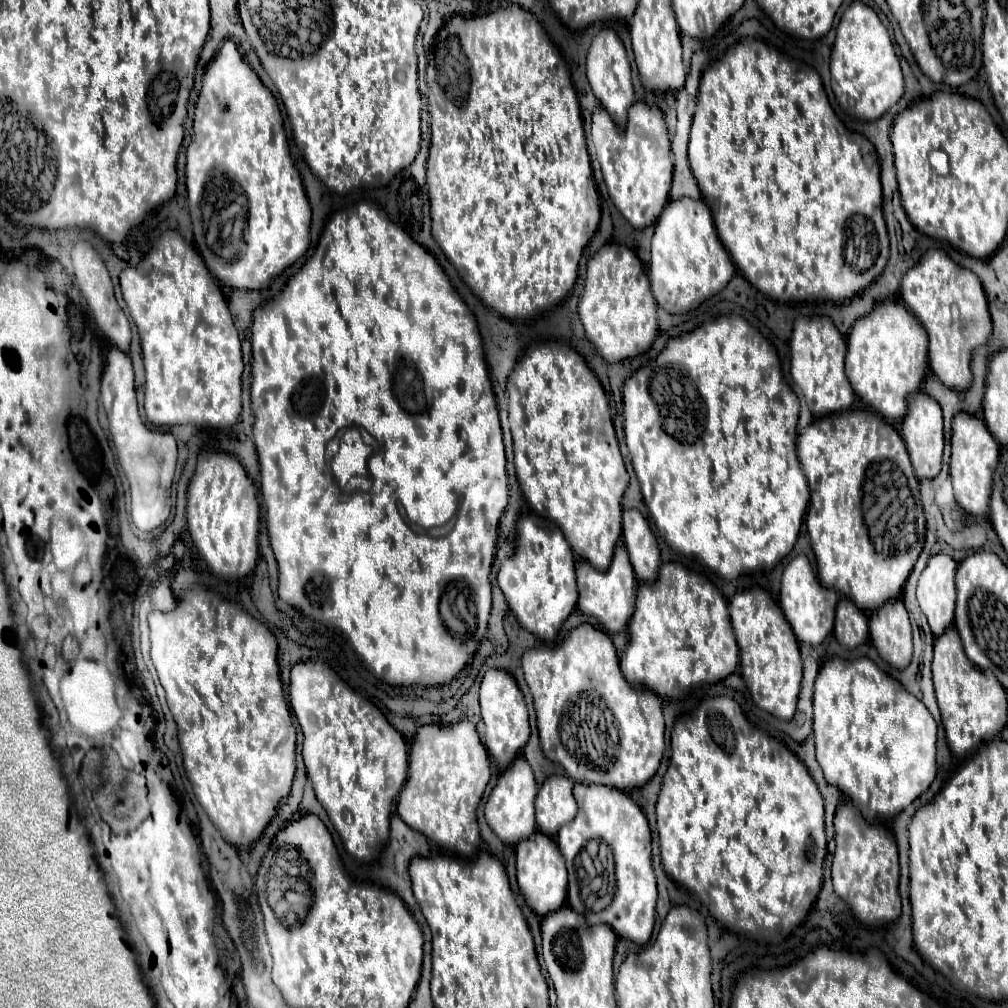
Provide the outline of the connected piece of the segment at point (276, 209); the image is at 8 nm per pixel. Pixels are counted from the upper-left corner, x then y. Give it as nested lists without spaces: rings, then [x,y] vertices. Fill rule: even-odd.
[[[226,41],[206,69],[192,129],[192,143],[186,151],[186,189],[196,247],[220,283],[258,291],[262,283],[280,275],[308,251],[312,211],[300,173],[290,157],[278,101],[244,61],[234,41]],[[238,241],[244,241],[244,247],[238,247]]]

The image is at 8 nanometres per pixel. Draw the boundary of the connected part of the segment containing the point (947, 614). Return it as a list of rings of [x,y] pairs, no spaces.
[[[938,553],[930,557],[918,581],[918,603],[936,637],[952,623],[954,617],[956,569],[958,563],[948,553]]]

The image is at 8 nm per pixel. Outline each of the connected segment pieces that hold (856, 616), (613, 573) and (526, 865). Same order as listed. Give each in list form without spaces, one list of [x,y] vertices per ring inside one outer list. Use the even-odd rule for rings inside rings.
[[[842,597],[836,609],[836,623],[834,623],[834,637],[844,647],[858,647],[868,639],[868,619],[866,615],[856,609],[856,605]]]
[[[618,541],[618,547],[614,551],[614,559],[606,571],[598,571],[588,561],[576,563],[576,581],[578,581],[578,609],[584,615],[590,615],[602,623],[610,633],[618,633],[626,627],[626,623],[632,617],[634,601],[636,601],[636,577],[632,573],[632,565],[628,561],[628,551],[624,549],[624,543]]]
[[[532,833],[532,837],[518,841],[516,845],[516,867],[518,867],[518,887],[526,897],[526,903],[538,915],[546,915],[566,903],[566,885],[568,873],[564,865],[564,857],[558,845],[544,833]]]

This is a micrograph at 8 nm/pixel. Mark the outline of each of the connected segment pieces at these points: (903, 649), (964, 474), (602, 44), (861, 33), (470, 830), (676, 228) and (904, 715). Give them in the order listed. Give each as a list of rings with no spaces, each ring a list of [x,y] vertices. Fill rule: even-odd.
[[[900,599],[886,601],[870,617],[870,637],[882,659],[904,669],[912,661],[912,627]]]
[[[958,413],[956,421],[952,421],[952,459],[950,459],[950,475],[954,483],[954,497],[960,507],[972,515],[986,515],[988,501],[992,491],[992,475],[998,465],[1000,445],[988,433],[988,427],[982,419],[970,413]]]
[[[602,29],[592,39],[592,45],[590,45],[590,51],[588,51],[588,61],[586,61],[586,73],[588,73],[588,81],[592,85],[594,95],[598,97],[600,105],[612,115],[612,119],[622,129],[624,123],[626,123],[626,111],[636,99],[634,99],[632,69],[630,69],[630,61],[628,61],[628,55],[626,55],[626,47],[624,47],[624,43],[622,43],[622,39],[618,37],[616,31]]]
[[[860,1],[852,3],[840,19],[830,59],[830,73],[832,91],[840,107],[864,121],[884,115],[904,93],[904,75],[890,35],[876,11]]]
[[[470,719],[448,727],[422,725],[410,747],[408,779],[400,791],[398,813],[406,825],[424,833],[438,847],[472,857],[480,845],[476,809],[488,781],[490,757]]]
[[[690,197],[670,201],[658,217],[648,267],[652,293],[658,305],[668,313],[688,313],[704,299],[720,293],[732,275],[732,261],[714,229],[712,213],[706,203]]]
[[[868,657],[824,661],[814,683],[812,729],[826,781],[846,793],[868,821],[892,821],[936,777],[936,721],[918,697]]]

